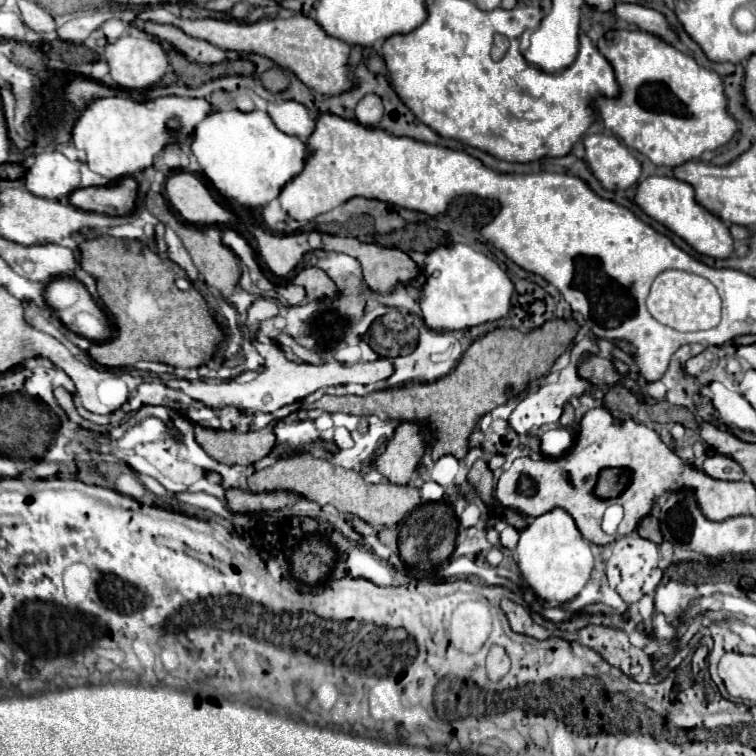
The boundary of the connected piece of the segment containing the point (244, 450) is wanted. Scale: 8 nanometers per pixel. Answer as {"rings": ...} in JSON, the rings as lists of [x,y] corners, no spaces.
{"rings":[[[196,425],[194,437],[202,449],[224,465],[254,465],[262,457],[262,431],[214,431]]]}

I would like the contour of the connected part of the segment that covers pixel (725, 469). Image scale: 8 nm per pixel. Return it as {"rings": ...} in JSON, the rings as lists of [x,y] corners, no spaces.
{"rings":[[[712,455],[704,461],[702,469],[712,475],[714,479],[726,479],[726,481],[746,481],[746,471],[728,455]]]}

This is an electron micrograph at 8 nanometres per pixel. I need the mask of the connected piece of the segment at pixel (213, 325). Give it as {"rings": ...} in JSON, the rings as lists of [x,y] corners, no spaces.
{"rings":[[[108,235],[84,241],[80,251],[82,251],[82,259],[80,259],[82,269],[92,277],[96,277],[100,299],[106,311],[116,319],[114,321],[116,335],[106,343],[98,343],[98,345],[94,343],[90,347],[90,355],[100,365],[134,367],[138,361],[156,361],[156,363],[168,363],[172,367],[200,367],[210,363],[216,347],[224,339],[224,329],[210,313],[208,303],[194,287],[190,287],[188,291],[180,291],[176,287],[176,279],[178,275],[182,275],[182,269],[176,263],[158,257],[158,253],[154,253],[140,241],[114,239]]]}

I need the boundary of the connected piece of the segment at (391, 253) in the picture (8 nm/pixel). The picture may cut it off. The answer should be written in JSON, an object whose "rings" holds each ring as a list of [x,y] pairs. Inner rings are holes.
{"rings":[[[322,235],[322,245],[328,247],[330,251],[342,251],[342,253],[348,253],[348,255],[356,257],[358,263],[362,265],[364,283],[368,285],[370,291],[378,291],[378,293],[390,295],[398,283],[406,283],[406,285],[412,285],[412,287],[418,287],[418,289],[426,283],[426,275],[418,267],[418,263],[412,257],[408,257],[404,251],[400,251],[400,249],[388,249],[388,247],[382,247],[382,245],[362,243],[358,239],[338,237],[338,235]]]}

